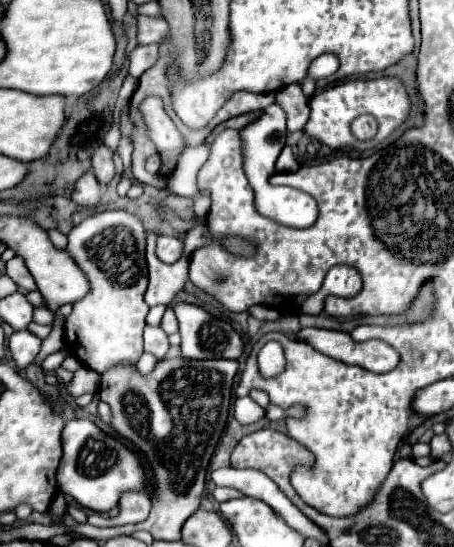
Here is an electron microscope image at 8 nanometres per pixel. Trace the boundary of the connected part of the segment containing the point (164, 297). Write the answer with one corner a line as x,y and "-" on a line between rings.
157,232
147,234
147,268
149,268
149,286
145,292
145,302
149,306
155,304
171,304
175,294
183,290
187,282
187,266
189,258
181,257
175,264
163,264
155,256
155,238

